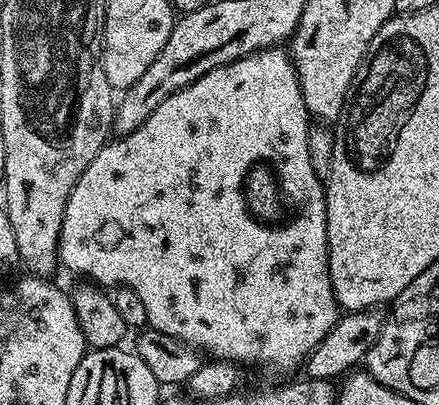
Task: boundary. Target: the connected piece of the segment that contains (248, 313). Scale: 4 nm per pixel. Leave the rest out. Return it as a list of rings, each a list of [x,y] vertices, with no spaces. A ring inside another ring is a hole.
[[[281,47],[272,49],[261,49],[258,53],[252,53],[246,57],[241,57],[238,61],[232,61],[226,65],[215,67],[207,71],[199,79],[195,79],[187,87],[175,91],[135,131],[118,136],[110,140],[91,159],[87,171],[79,175],[71,195],[67,199],[67,207],[63,215],[63,227],[61,228],[61,249],[77,249],[77,261],[81,264],[81,269],[86,273],[90,282],[101,287],[116,287],[126,285],[143,299],[143,308],[147,310],[147,322],[152,328],[158,329],[163,335],[171,335],[176,341],[184,341],[187,345],[192,345],[198,351],[206,349],[208,356],[213,359],[232,361],[238,366],[262,365],[265,369],[278,369],[285,373],[288,369],[299,366],[306,360],[309,354],[333,327],[339,318],[339,306],[335,299],[335,291],[331,287],[331,275],[329,274],[329,244],[327,243],[327,215],[325,214],[325,186],[322,178],[318,177],[315,167],[311,167],[311,155],[307,155],[307,139],[311,128],[311,118],[305,109],[305,100],[299,87],[297,73],[293,70],[293,62],[286,50]],[[191,133],[195,133],[197,141],[203,137],[205,143],[191,143]],[[253,163],[253,177],[255,177],[255,187],[249,183],[249,193],[253,203],[259,203],[259,223],[265,227],[247,227],[241,223],[237,213],[227,217],[221,223],[221,257],[217,259],[217,249],[211,243],[211,237],[215,235],[217,229],[213,229],[213,213],[211,211],[211,195],[213,195],[213,179],[217,179],[219,185],[219,169],[221,173],[239,173],[239,167],[247,171]],[[271,175],[287,175],[287,183],[277,183],[281,191],[285,191],[287,185],[287,195],[291,195],[291,203],[283,201],[275,209],[275,183]],[[255,229],[267,229],[271,235],[259,235]]]

